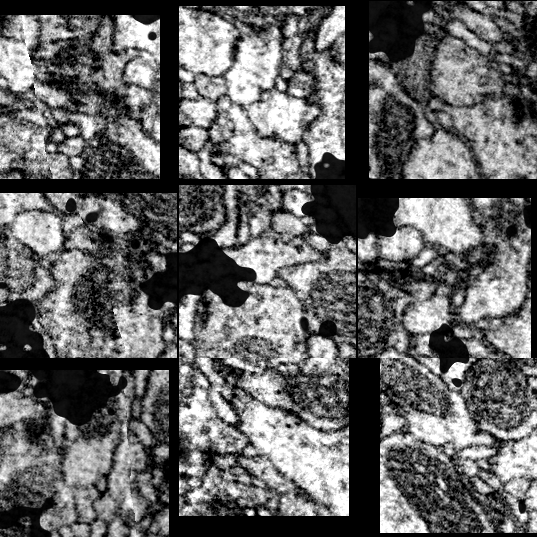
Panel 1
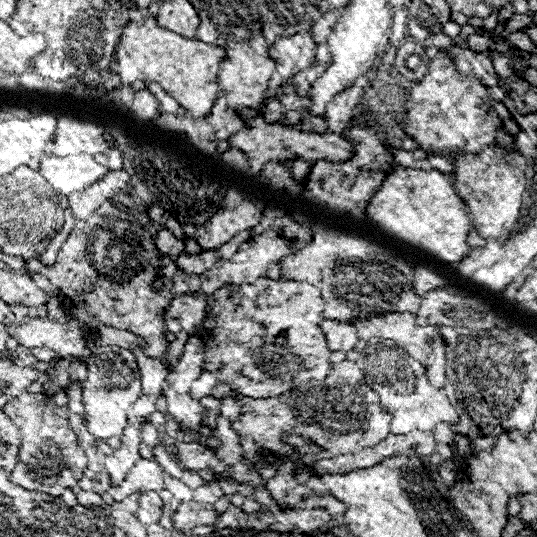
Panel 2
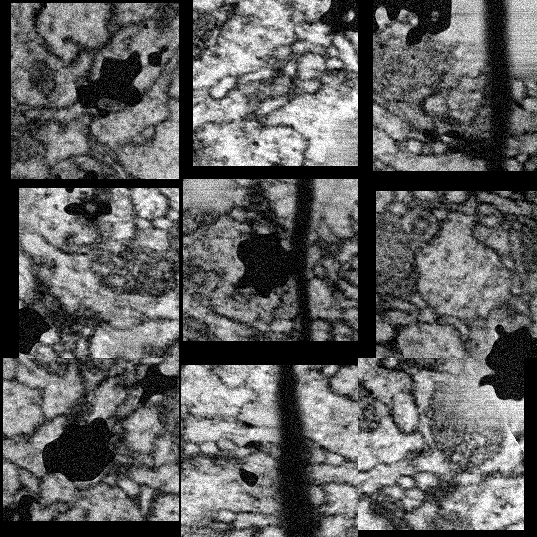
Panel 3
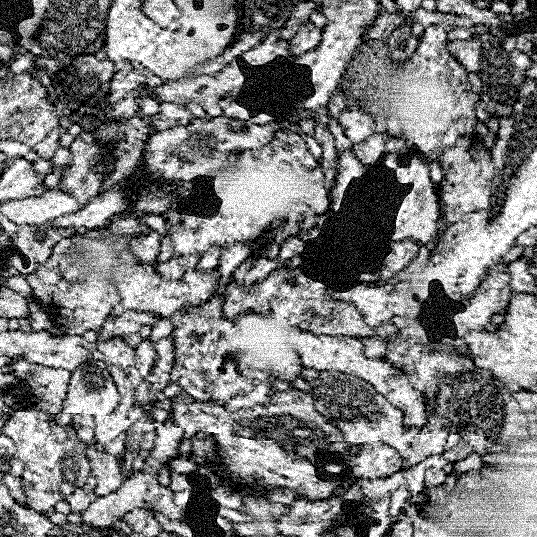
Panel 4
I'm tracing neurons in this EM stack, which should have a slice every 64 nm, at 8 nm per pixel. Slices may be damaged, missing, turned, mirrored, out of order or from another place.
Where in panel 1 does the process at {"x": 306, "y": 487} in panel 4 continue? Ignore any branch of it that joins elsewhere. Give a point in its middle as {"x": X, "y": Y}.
{"x": 318, "y": 392}

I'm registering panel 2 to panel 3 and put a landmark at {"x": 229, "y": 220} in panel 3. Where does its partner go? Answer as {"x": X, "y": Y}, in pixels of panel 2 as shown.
{"x": 27, "y": 394}

